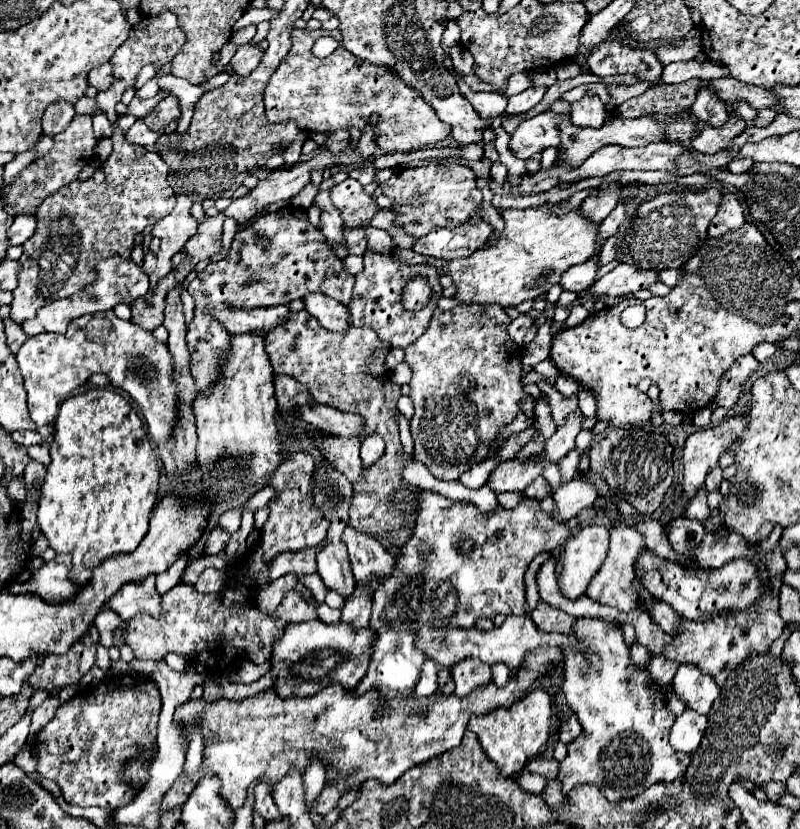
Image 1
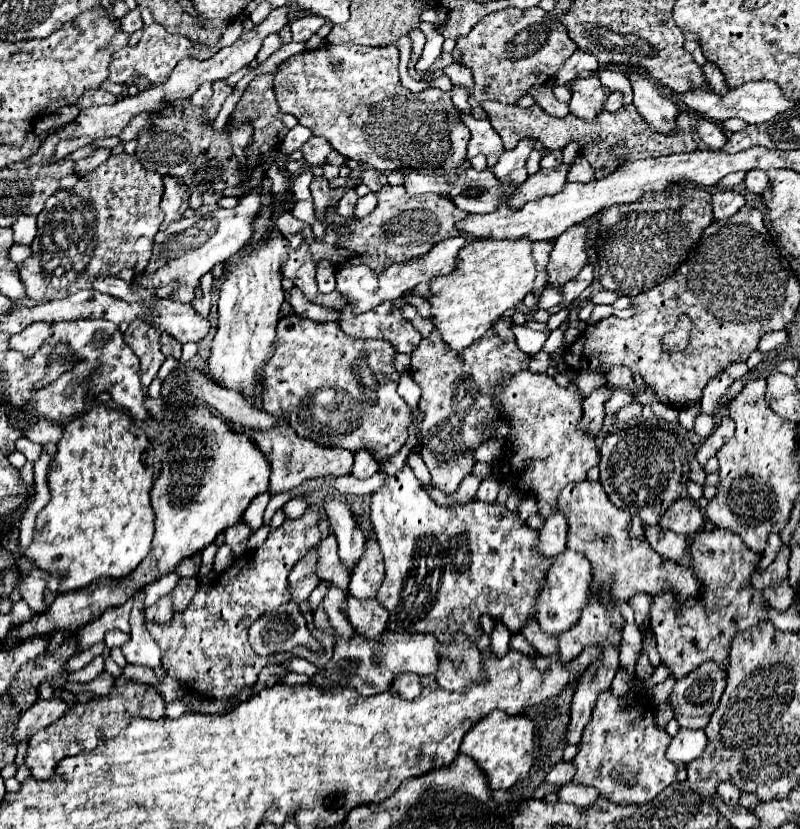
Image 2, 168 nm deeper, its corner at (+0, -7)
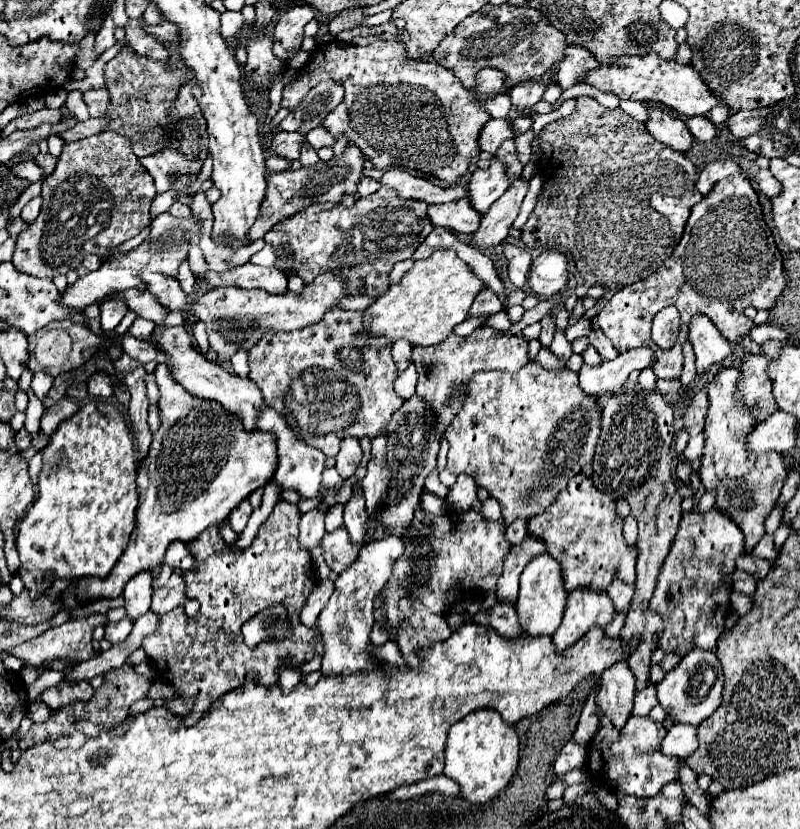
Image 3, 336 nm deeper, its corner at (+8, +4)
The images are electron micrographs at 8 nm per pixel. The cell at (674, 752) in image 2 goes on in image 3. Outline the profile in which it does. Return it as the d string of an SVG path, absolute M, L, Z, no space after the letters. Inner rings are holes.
M675 723L663 743L661 743L661 753L663 755L673 755L679 759L685 759L689 753L693 753L697 749L697 731L691 725L681 725Z

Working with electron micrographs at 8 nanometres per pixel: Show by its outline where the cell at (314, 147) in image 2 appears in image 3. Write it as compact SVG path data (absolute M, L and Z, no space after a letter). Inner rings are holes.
M279 131L271 141L271 151L293 161L293 159L299 159L303 145L305 145L305 135L303 133Z

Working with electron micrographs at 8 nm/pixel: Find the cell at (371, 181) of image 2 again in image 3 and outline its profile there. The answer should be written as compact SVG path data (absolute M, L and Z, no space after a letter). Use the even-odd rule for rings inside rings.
M361 177L361 181L357 183L357 193L359 193L359 197L365 197L369 193L375 193L375 189L379 189L379 187L381 187L379 181L375 181L371 177Z

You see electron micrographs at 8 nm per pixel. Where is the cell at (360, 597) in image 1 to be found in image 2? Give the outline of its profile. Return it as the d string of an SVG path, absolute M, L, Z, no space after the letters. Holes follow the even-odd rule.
M371 530L365 538L365 552L353 568L353 576L355 576L353 580L357 580L357 582L351 582L351 586L353 584L357 586L355 596L375 596L379 592L383 574L385 574L383 556L381 556L379 544L375 540L375 532Z

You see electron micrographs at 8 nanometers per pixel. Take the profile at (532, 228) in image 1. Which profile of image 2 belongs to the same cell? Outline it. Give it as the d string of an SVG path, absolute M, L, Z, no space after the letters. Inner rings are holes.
M471 240L459 250L459 264L447 276L433 278L427 302L431 304L429 320L441 332L451 350L465 350L481 338L507 308L515 308L529 292L545 288L545 268L549 262L551 242L531 240Z

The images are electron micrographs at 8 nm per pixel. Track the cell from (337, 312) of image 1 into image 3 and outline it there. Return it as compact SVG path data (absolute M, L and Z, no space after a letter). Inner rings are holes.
M245 263L237 269L215 273L205 271L203 281L209 289L215 287L241 287L241 289L265 289L267 293L285 293L287 291L287 275L275 267L261 267L253 263Z

